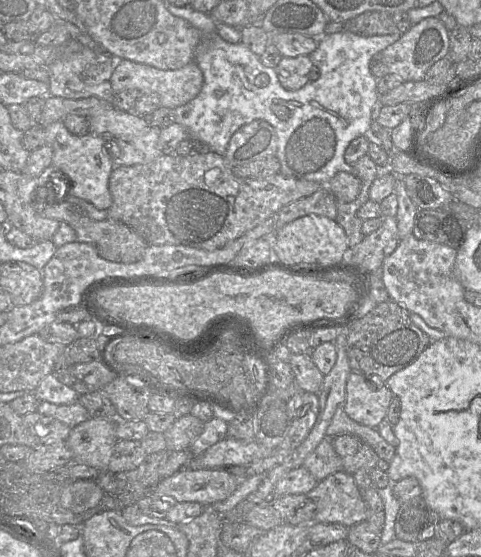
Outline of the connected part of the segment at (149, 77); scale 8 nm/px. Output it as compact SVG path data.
M117 60L110 84L114 94L128 89L138 90L141 94L156 94L162 107L174 109L188 103L200 93L203 74L195 61L191 61L179 69L160 70L129 60Z

